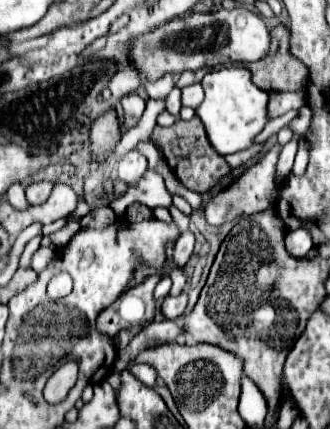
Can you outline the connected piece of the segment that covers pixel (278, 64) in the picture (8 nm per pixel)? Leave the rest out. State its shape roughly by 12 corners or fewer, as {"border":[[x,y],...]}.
{"border":[[289,28],[271,30],[267,56],[247,68],[265,92],[299,92],[307,68],[289,54]]}

